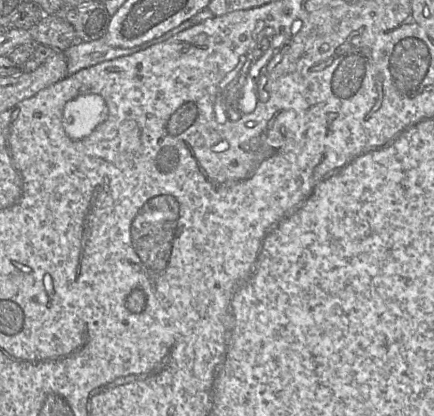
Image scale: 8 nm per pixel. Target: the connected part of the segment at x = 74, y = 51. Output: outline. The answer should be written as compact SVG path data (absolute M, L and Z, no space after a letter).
M102 38L91 42L76 42L64 52L67 60L68 75L73 75L81 69L89 68L104 61L117 59L142 51L154 42L148 41L135 47L113 47Z

